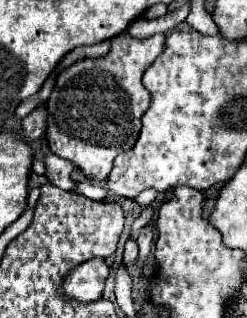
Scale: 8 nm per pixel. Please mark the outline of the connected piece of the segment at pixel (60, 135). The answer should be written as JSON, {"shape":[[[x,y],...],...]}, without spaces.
{"shape":[[[123,33],[121,37],[111,39],[111,49],[105,57],[75,61],[71,67],[67,67],[65,71],[57,75],[55,87],[45,103],[47,107],[47,133],[45,135],[55,155],[77,165],[77,169],[81,169],[89,179],[99,179],[99,181],[107,179],[113,167],[113,159],[119,153],[129,151],[131,145],[139,137],[141,115],[149,107],[149,91],[143,87],[141,77],[145,69],[163,51],[163,41],[165,41],[165,35],[153,35],[149,39],[133,39]]]}

